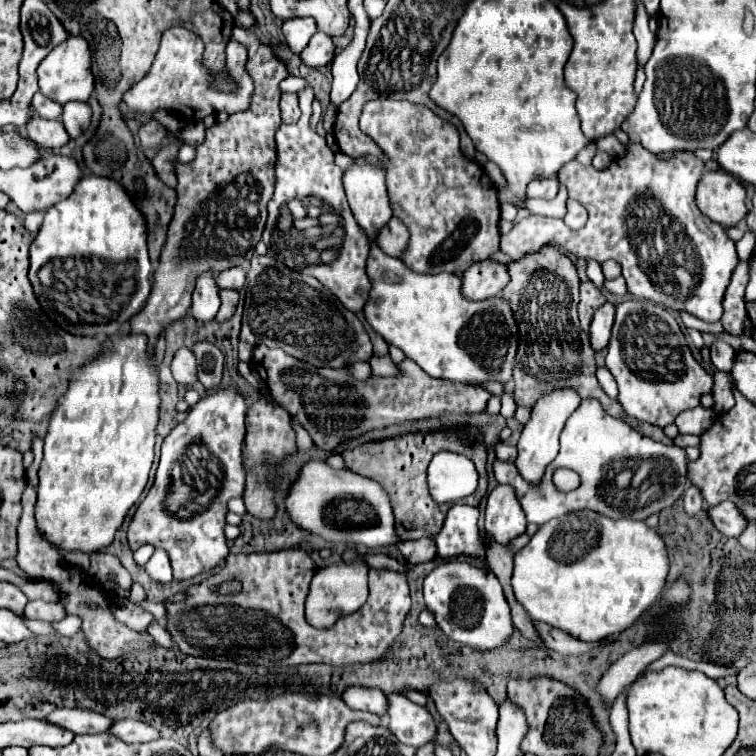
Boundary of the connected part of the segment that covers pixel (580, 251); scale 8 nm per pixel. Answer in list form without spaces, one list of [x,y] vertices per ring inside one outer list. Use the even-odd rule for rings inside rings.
[[[632,142],[626,144],[626,154],[614,158],[612,164],[604,170],[584,168],[582,164],[568,162],[560,172],[558,180],[568,188],[568,196],[584,204],[588,210],[588,224],[582,230],[570,230],[558,218],[546,218],[538,214],[530,214],[528,218],[514,224],[514,228],[502,236],[500,250],[512,256],[514,260],[524,254],[538,250],[542,246],[560,246],[568,254],[576,254],[578,258],[594,258],[598,262],[616,260],[622,266],[622,276],[628,284],[628,292],[634,298],[648,298],[660,302],[672,310],[688,310],[688,314],[704,320],[718,322],[722,318],[722,300],[726,286],[730,284],[732,270],[738,264],[736,244],[728,238],[726,230],[720,224],[714,224],[706,218],[696,206],[696,186],[702,178],[704,160],[694,156],[690,150],[678,150],[672,158],[660,160],[658,154],[648,152],[642,144]]]

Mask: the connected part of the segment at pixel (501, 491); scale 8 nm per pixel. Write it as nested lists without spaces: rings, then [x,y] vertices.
[[[496,486],[486,500],[486,540],[508,546],[516,536],[526,530],[526,516],[516,500],[514,488]]]

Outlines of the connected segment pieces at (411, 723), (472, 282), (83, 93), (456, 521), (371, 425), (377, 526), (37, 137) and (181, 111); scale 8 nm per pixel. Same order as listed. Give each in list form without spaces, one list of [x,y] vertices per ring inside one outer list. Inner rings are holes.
[[[388,694],[388,698],[390,698],[388,728],[400,742],[414,748],[422,748],[424,744],[436,740],[436,724],[426,708],[414,704],[402,694]]]
[[[486,260],[470,266],[470,270],[466,270],[462,280],[464,280],[462,294],[470,300],[482,300],[500,294],[502,288],[510,282],[510,274],[506,264]]]
[[[68,36],[62,44],[58,44],[38,66],[38,78],[40,78],[40,92],[48,98],[54,98],[56,102],[88,102],[90,94],[94,92],[94,74],[92,74],[92,58],[88,42],[82,36]]]
[[[454,504],[442,530],[436,534],[436,546],[442,558],[456,554],[480,554],[484,558],[484,546],[478,532],[478,508]]]
[[[270,350],[268,354],[264,354],[260,358],[260,362],[256,362],[256,368],[258,368],[262,380],[266,382],[272,398],[278,404],[282,404],[288,410],[288,414],[308,430],[312,442],[318,448],[322,448],[324,452],[334,452],[334,448],[340,446],[342,442],[356,438],[370,430],[382,430],[382,428],[390,428],[396,424],[418,422],[418,420],[426,420],[426,418],[440,418],[444,414],[444,410],[456,412],[456,414],[478,414],[486,408],[488,400],[494,396],[492,392],[488,392],[484,388],[462,390],[462,386],[450,386],[450,382],[438,382],[438,380],[430,378],[428,374],[424,374],[424,370],[418,368],[416,362],[412,362],[410,358],[404,358],[396,366],[398,366],[396,376],[388,376],[388,378],[374,376],[374,378],[360,382],[360,380],[352,378],[350,366],[318,368],[318,366],[312,366],[298,358],[292,358],[282,350]]]
[[[310,460],[302,468],[300,478],[294,482],[286,498],[286,510],[298,528],[310,530],[312,534],[318,534],[330,542],[344,542],[348,546],[362,544],[366,548],[382,548],[398,542],[392,506],[382,486],[378,482],[370,482],[370,478],[354,474],[352,470],[334,470],[326,462]],[[350,498],[354,504],[352,518],[328,518],[330,506],[340,508],[340,502]]]
[[[38,116],[26,124],[26,130],[28,130],[28,138],[36,146],[42,146],[46,150],[60,148],[70,140],[70,136],[66,134],[60,120],[44,120]]]
[[[174,26],[166,30],[148,76],[138,84],[134,84],[128,92],[124,92],[122,102],[128,108],[142,114],[152,114],[156,110],[170,110],[184,122],[198,122],[216,112],[226,112],[226,114],[246,112],[250,108],[250,98],[254,92],[254,82],[246,72],[246,48],[234,40],[230,40],[226,46],[228,74],[240,84],[240,88],[234,94],[220,94],[208,88],[210,74],[202,66],[202,54],[204,54],[204,42],[198,34],[182,26]]]

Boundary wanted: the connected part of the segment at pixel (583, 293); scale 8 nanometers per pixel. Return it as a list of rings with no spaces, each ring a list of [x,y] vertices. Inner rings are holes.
[[[592,282],[580,284],[580,304],[578,304],[578,314],[580,314],[580,326],[582,326],[584,332],[588,332],[594,312],[596,312],[604,302],[606,302],[604,294],[602,294]]]

